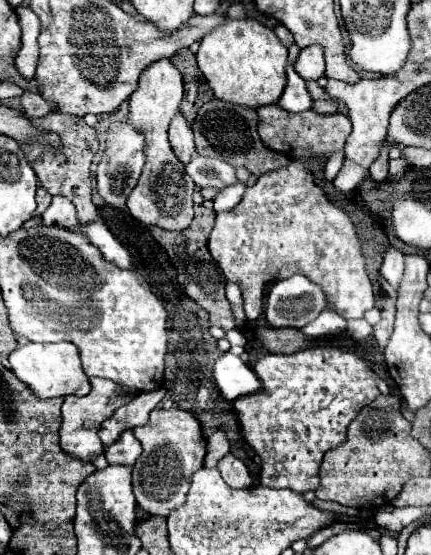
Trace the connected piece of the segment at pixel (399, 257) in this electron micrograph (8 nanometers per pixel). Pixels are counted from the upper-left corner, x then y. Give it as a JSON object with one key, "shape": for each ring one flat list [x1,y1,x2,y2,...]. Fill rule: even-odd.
{"shape":[[388,249,384,253,384,261,382,261,382,267,380,267,380,273,382,277,392,285,392,287,400,287,402,283,402,277,404,277,404,255,396,249]]}

